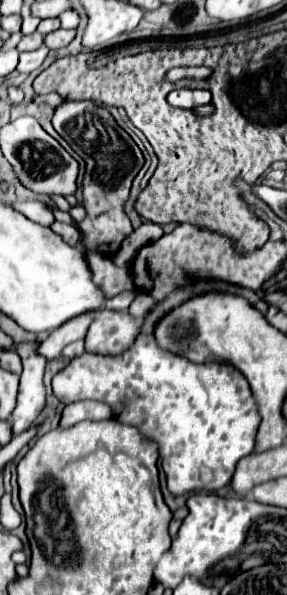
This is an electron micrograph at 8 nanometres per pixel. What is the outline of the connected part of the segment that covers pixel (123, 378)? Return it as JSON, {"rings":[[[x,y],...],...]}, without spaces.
{"rings":[[[140,333],[134,339],[134,345],[130,345],[130,349],[126,349],[126,353],[122,355],[110,357],[98,353],[82,353],[80,357],[74,357],[60,373],[54,375],[52,391],[64,405],[86,399],[106,401],[106,405],[110,405],[112,409],[112,419],[134,425],[144,439],[152,439],[158,445],[162,471],[166,473],[168,491],[172,495],[184,495],[190,491],[216,491],[224,487],[232,479],[236,463],[252,453],[260,423],[248,381],[238,369],[234,369],[234,365],[190,363],[160,349],[154,337],[146,333]]]}

